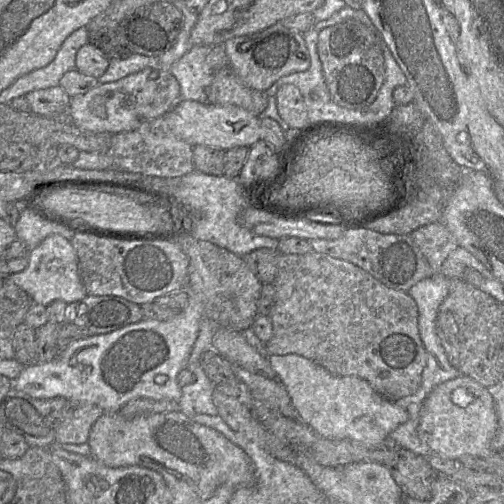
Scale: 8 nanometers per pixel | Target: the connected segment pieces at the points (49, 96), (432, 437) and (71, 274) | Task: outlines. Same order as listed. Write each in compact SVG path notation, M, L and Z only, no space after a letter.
M60 86L30 92L25 98L33 113L49 118L67 112L71 101L71 97Z
M460 375L437 385L425 398L419 414L417 434L419 439L429 447L431 455L440 455L457 461L465 455L485 458L490 454L490 443L496 428L495 402L488 389L470 377Z
M59 234L46 237L28 255L29 264L19 273L9 275L9 279L22 288L32 298L34 304L48 306L55 300L76 304L87 295L78 269L78 257L70 241Z

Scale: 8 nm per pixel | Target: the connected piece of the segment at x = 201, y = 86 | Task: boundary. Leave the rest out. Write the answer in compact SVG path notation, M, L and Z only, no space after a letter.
M194 45L169 69L180 85L179 102L194 100L208 103L205 88L212 83L215 72L206 62L211 49L209 45Z

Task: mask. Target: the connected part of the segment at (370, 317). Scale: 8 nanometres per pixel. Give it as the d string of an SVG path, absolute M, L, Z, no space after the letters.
M310 251L305 254L280 254L276 277L272 283L276 290L276 302L268 317L270 317L273 335L265 344L271 355L296 354L305 357L333 374L338 376L356 376L367 381L371 387L390 401L414 394L421 383L421 376L427 363L427 352L423 345L418 329L418 309L414 299L408 292L387 287L362 268L345 260L333 258L329 255Z

